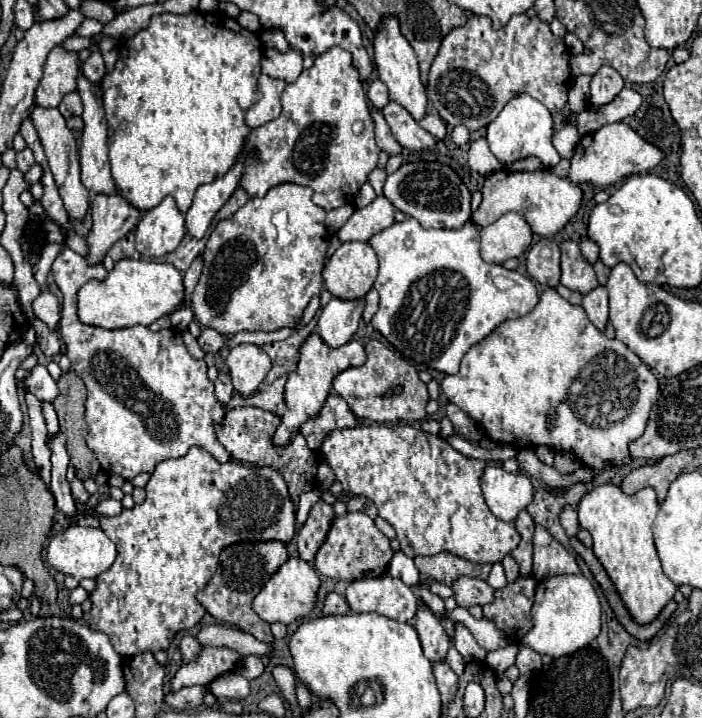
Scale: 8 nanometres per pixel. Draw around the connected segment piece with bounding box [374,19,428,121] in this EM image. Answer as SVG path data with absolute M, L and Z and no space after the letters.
M386 19L382 23L382 27L378 29L378 33L374 37L374 61L376 61L380 81L384 81L388 85L390 101L400 103L416 121L420 121L426 115L428 97L426 97L426 89L424 89L424 83L418 73L416 53L410 47L410 43L402 37L396 19Z

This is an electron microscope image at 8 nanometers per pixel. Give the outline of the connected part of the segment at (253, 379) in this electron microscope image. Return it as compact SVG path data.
M238 345L230 349L226 359L232 385L238 395L250 397L270 371L270 357L258 345Z

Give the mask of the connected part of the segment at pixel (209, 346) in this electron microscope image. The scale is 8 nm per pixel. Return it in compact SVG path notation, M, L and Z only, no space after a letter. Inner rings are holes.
M202 329L198 343L206 353L218 353L224 347L224 337L214 329Z

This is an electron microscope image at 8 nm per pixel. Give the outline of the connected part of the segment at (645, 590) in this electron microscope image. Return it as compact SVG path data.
M604 483L588 491L578 503L580 527L590 531L594 553L616 585L624 605L640 623L648 623L674 597L676 585L664 575L652 539L652 521L658 513L658 499L652 487L626 495L618 485Z

